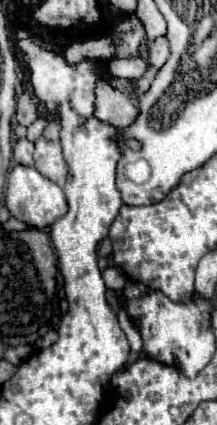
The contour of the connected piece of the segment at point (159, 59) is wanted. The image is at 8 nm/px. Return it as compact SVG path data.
M157 38L157 40L149 46L147 54L143 54L143 56L147 56L149 64L155 64L157 68L161 68L161 66L165 64L165 60L169 58L169 44L167 44L167 38Z

